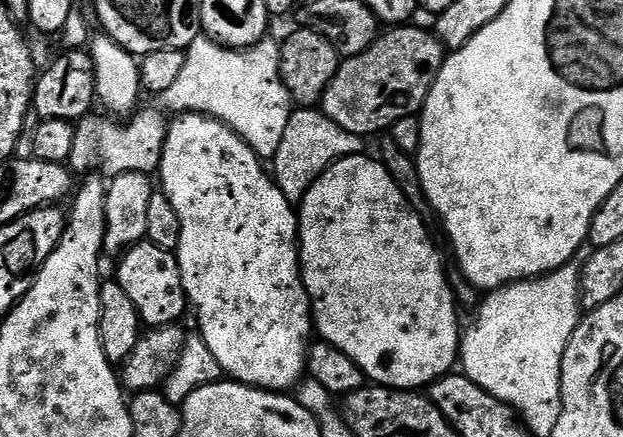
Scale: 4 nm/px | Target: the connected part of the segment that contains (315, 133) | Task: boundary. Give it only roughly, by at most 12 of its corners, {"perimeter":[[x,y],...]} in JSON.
{"perimeter":[[320,109],[293,110],[270,171],[298,205],[327,167],[365,150]]}

